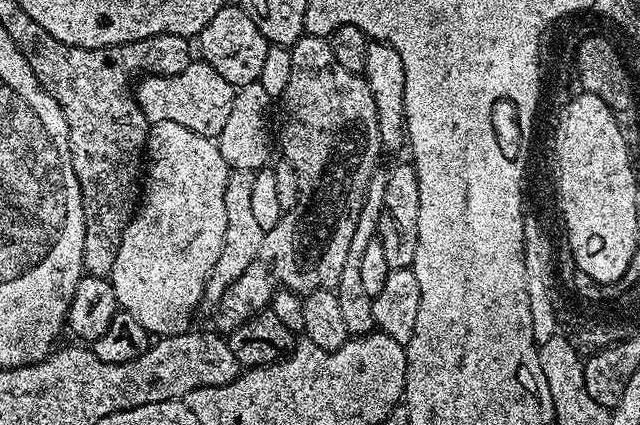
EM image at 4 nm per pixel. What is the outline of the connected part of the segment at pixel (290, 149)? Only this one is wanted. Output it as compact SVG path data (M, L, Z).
M304 34L299 37L296 44L290 45L289 49L292 56L292 76L289 78L289 84L281 97L283 112L287 117L283 120L283 133L280 136L278 133L277 144L278 147L279 144L283 147L283 152L281 152L282 159L288 160L293 166L293 170L297 170L297 182L299 183L297 206L293 206L293 210L284 212L283 217L277 222L277 226L273 226L273 230L263 233L259 257L253 262L249 262L249 267L245 269L245 274L241 274L241 278L237 278L232 284L226 285L222 289L223 297L216 302L215 313L212 314L211 320L216 324L212 325L223 334L230 334L237 326L241 326L249 318L253 318L255 313L264 311L270 305L272 296L275 295L280 286L285 286L286 291L300 294L316 292L318 288L330 288L334 290L338 286L339 279L341 278L341 270L345 270L345 258L349 254L349 242L353 238L353 230L357 230L357 218L361 214L361 206L365 202L367 187L371 181L371 175L377 170L378 164L375 163L378 162L379 152L381 153L381 149L383 148L383 143L377 130L377 105L373 103L373 94L369 90L367 81L360 73L345 70L345 66L341 66L341 62L337 62L337 58L333 58L330 39Z

